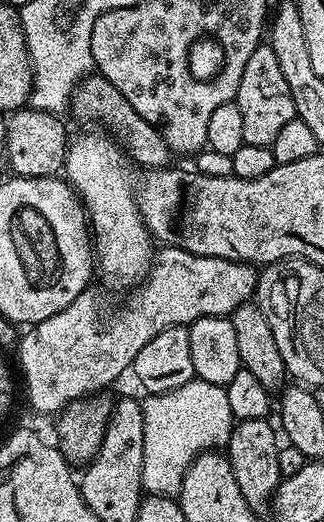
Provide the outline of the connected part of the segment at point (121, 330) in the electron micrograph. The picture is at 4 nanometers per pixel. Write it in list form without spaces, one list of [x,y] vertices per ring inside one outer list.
[[[159,246],[145,278],[129,292],[131,295],[119,307],[113,307],[104,296],[93,295],[93,290],[87,289],[80,293],[80,297],[76,297],[76,301],[72,301],[72,305],[68,305],[68,309],[60,309],[60,313],[48,317],[48,321],[33,324],[27,330],[30,332],[27,335],[25,332],[19,338],[16,356],[22,366],[26,399],[31,409],[42,415],[57,416],[74,400],[101,392],[106,389],[102,387],[116,382],[125,371],[127,374],[134,366],[136,353],[140,353],[140,349],[144,349],[144,345],[148,345],[156,333],[164,333],[164,329],[169,327],[195,323],[200,317],[228,317],[240,304],[251,302],[257,289],[258,271],[249,263],[204,257],[179,247]]]

